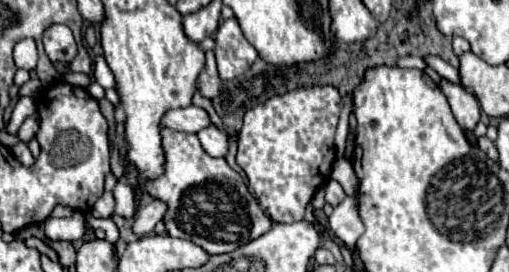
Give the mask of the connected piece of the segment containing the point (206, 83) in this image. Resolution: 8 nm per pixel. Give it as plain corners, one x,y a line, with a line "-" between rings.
206,51
204,69
202,69
202,73
198,75
198,91
200,91
204,97
208,97
208,99
218,97
220,91
222,91
222,79
218,77
216,59
214,59
214,53
212,53
212,51

